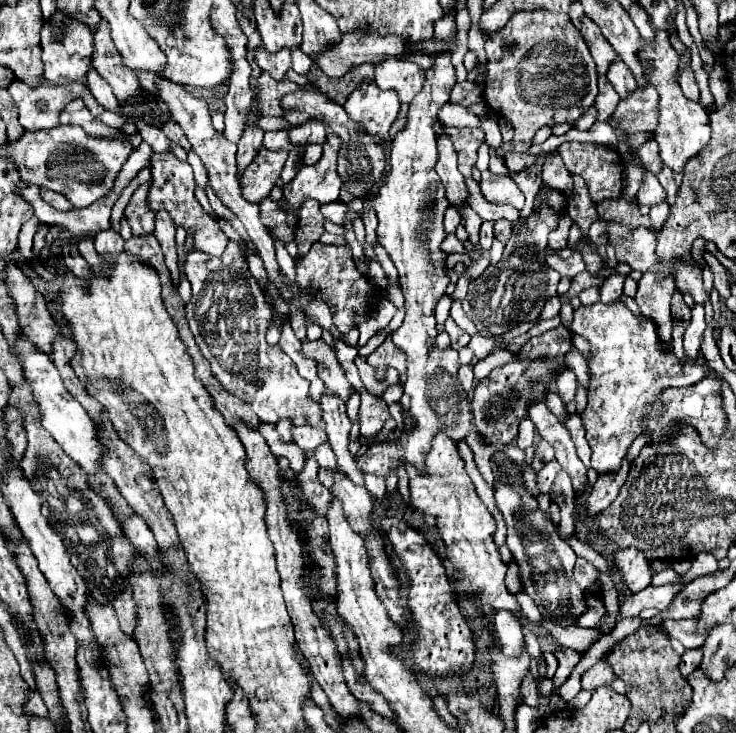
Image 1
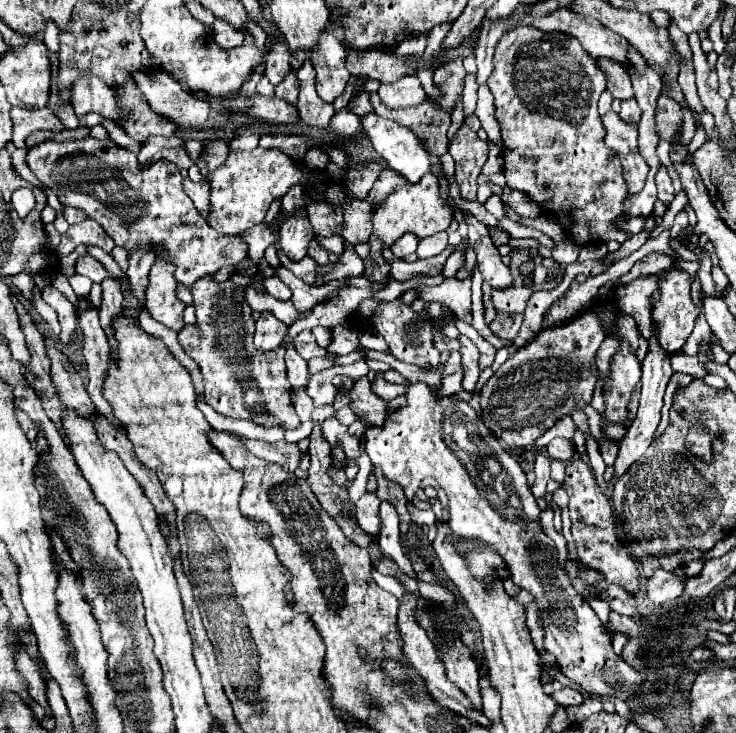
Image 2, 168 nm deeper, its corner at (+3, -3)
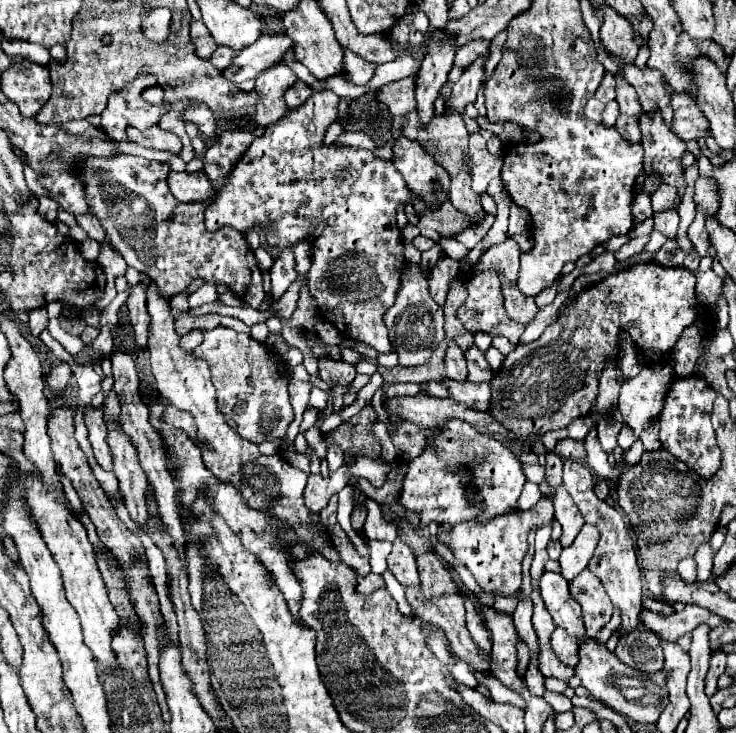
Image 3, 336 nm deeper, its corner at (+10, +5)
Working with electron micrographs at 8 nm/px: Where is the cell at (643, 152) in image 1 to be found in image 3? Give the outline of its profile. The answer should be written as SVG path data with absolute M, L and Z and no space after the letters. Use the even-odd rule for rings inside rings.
M662 184L662 188L658 188L656 194L652 196L652 206L654 206L656 212L674 208L676 206L676 188L672 188L668 184Z

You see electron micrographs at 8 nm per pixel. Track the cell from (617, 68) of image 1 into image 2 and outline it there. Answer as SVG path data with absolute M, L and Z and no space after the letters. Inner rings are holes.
M629 98L629 100L621 100L621 112L619 116L627 122L639 122L639 106L637 106L637 100L635 98Z

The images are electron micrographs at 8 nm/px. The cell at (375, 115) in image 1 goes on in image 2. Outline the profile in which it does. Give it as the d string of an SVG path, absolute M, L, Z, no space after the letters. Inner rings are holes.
M367 112L365 116L361 116L361 128L363 128L363 132L367 134L367 138L371 140L375 152L377 152L381 158L385 158L385 162L389 164L389 168L393 168L393 170L397 170L401 176L405 176L407 182L415 184L415 182L419 182L419 178L421 178L423 174L429 172L429 168L431 168L429 156L427 156L425 148L419 144L417 136L415 136L409 128L397 124L395 120L381 118L381 116L375 114L375 112Z

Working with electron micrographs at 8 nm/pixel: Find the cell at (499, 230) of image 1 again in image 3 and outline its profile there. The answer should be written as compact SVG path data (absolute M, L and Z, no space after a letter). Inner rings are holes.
M506 240L502 244L492 246L485 252L480 260L471 268L472 274L478 274L484 270L496 270L502 272L502 276L510 282L516 284L520 267L520 248L514 240Z

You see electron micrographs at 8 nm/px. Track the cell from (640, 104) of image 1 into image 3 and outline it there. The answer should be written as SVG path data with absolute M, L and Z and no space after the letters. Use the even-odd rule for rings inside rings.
M690 94L672 96L672 108L674 108L672 132L678 134L682 140L696 140L710 134L708 120L700 110L698 102L692 100Z

